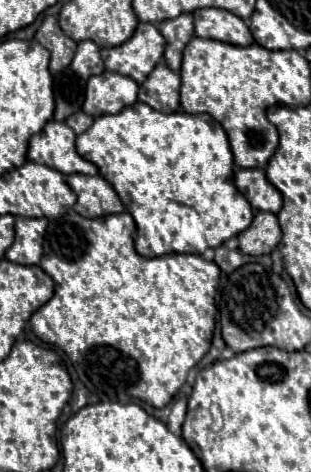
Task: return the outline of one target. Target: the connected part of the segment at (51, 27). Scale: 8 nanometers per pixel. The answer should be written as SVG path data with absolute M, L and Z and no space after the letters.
M45 17L45 21L41 23L39 31L35 33L35 39L51 53L51 63L49 63L49 71L55 75L59 71L63 71L65 67L69 67L77 43L73 39L69 39L55 17Z

